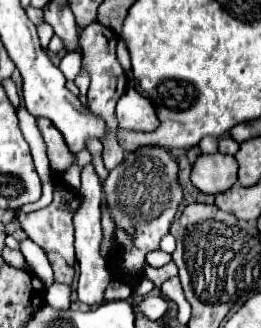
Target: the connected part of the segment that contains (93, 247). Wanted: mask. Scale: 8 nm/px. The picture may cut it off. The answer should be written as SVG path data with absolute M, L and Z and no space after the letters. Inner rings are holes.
M84 166L82 170L82 206L78 208L74 216L76 226L76 258L80 264L80 280L78 280L78 300L84 304L102 304L104 302L104 290L108 282L112 280L112 270L108 260L100 256L100 242L102 242L102 226L100 226L100 200L102 200L102 184L94 170L94 166Z

